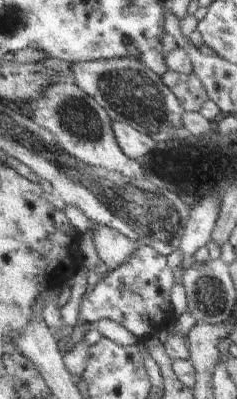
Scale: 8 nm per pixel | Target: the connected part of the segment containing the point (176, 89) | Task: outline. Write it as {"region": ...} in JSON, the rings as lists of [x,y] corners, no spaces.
{"region":[[[169,69],[162,81],[170,87],[170,93],[178,97],[186,112],[199,112],[209,100],[205,85],[195,73],[186,75]]]}

